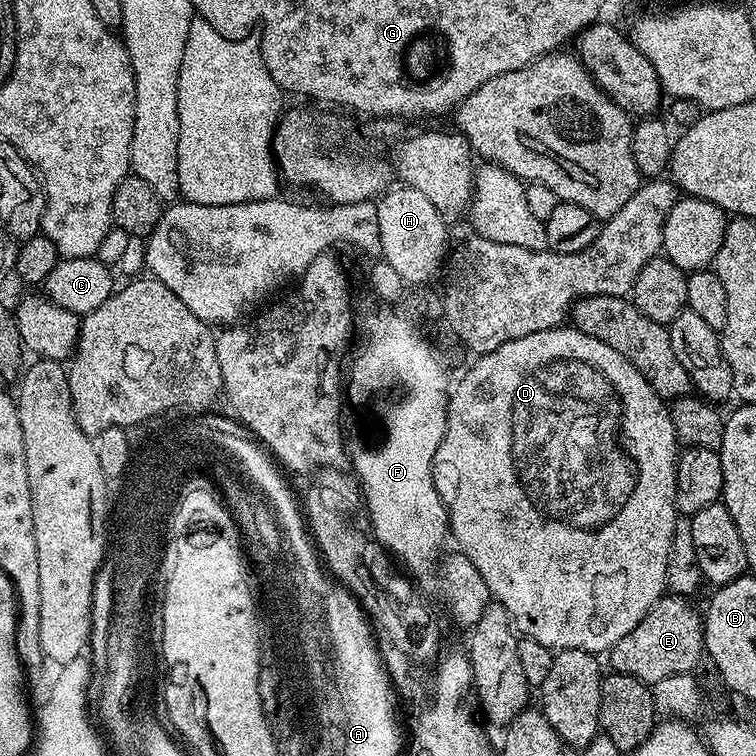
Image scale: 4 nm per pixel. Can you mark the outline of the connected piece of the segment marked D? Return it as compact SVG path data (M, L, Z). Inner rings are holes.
M574 326L551 328L534 334L526 334L526 338L514 338L510 342L502 342L502 346L498 346L498 350L490 350L477 355L473 360L476 361L469 366L468 373L457 384L455 381L454 387L451 389L448 397L448 428L444 432L444 437L434 454L434 462L432 463L432 481L442 498L445 510L448 512L448 527L451 539L453 541L456 539L455 547L466 558L470 558L470 562L474 562L474 570L478 570L478 574L482 574L482 582L486 582L489 597L508 611L509 621L521 637L534 642L542 642L542 646L553 650L577 648L593 654L607 653L615 644L622 642L622 638L626 638L626 634L630 634L630 630L634 630L634 626L638 626L638 622L642 622L642 618L646 618L648 611L659 602L661 596L665 595L666 592L668 555L672 549L672 535L678 519L676 510L678 441L674 430L674 422L668 413L669 405L653 390L650 382L646 382L646 378L642 378L642 374L638 374L638 370L634 366L630 366L630 362L626 362L626 358L622 358L622 354L618 354L618 350L610 350L610 346L606 346L606 342L598 342L598 338L590 338L590 334L582 334ZM572 592L574 595L580 596L580 600L584 604L590 603L592 595L596 592L596 600L598 603L604 604L604 608L572 608Z

